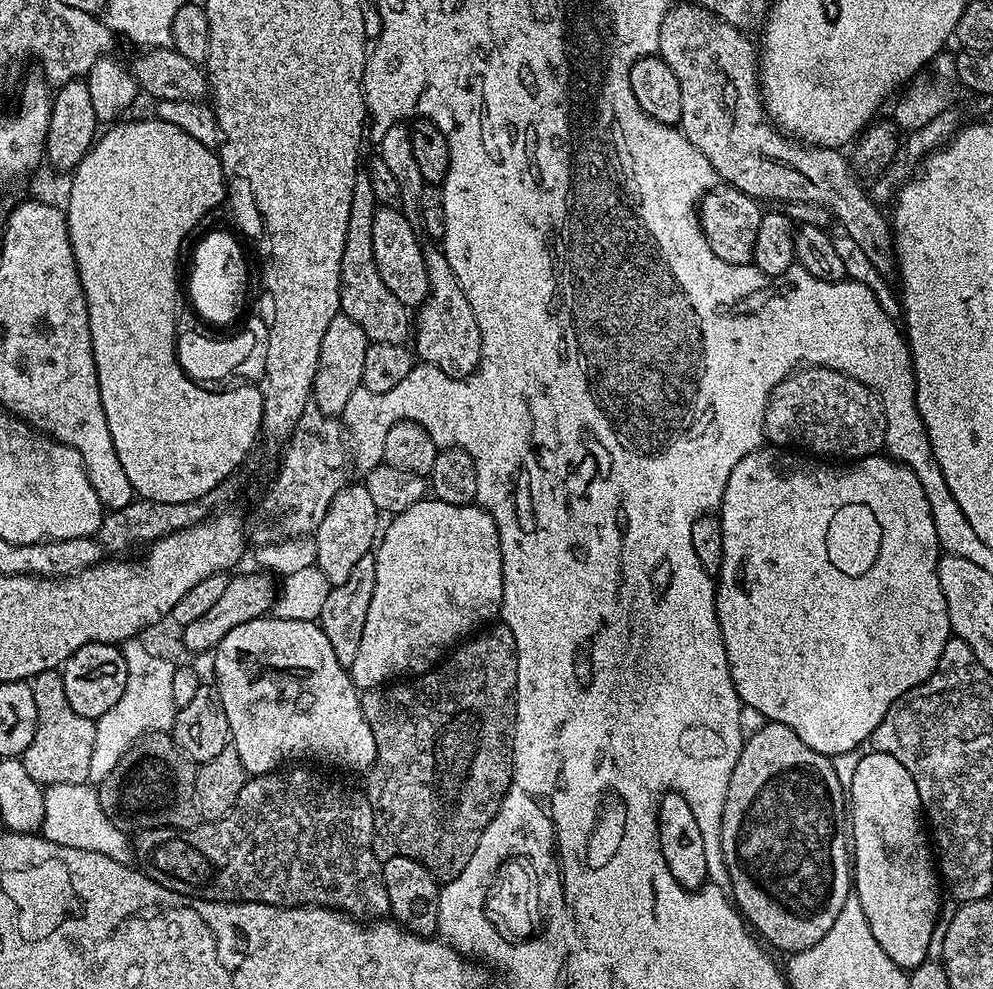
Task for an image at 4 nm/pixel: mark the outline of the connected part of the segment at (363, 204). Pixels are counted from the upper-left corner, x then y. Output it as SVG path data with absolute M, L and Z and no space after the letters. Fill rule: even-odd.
M367 174L357 175L353 193L350 194L350 220L346 222L346 240L342 246L342 266L340 267L340 312L348 316L366 334L369 342L390 342L404 344L410 336L410 312L390 290L376 269L374 246L372 245L372 219L378 203L370 186Z

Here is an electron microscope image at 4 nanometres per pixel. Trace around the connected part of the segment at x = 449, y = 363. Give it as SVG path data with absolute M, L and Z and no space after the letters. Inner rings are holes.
M425 247L424 261L428 267L430 291L414 316L415 355L447 376L469 376L480 364L480 331L474 310L470 310L470 302L466 302L466 294L462 294L462 286L458 278L454 278L454 270L450 270L450 262L446 262L439 247Z

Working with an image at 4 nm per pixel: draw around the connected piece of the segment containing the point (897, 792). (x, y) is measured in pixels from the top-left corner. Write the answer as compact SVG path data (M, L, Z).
M868 750L857 762L852 772L852 785L847 785L846 792L850 797L850 856L854 861L854 889L862 902L866 922L893 962L902 969L911 970L929 959L928 947L932 944L932 935L938 932L936 919L940 916L940 892L942 896L938 872L933 864L934 856L928 853L929 837L920 833L922 809L918 786L914 786L910 770L906 770L898 758Z

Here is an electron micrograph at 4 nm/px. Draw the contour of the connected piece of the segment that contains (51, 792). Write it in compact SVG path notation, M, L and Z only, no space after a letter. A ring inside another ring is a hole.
M91 783L87 784L49 784L43 789L45 796L45 816L42 834L50 842L58 842L62 846L74 846L78 850L94 850L98 854L106 854L123 864L129 863L134 856L134 848L129 837L120 828L106 818L100 805L99 791Z

